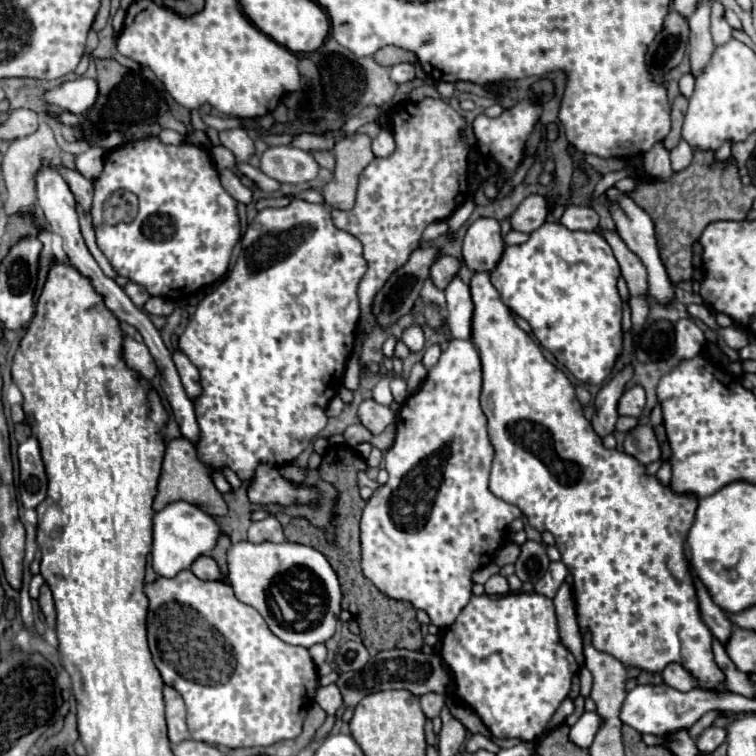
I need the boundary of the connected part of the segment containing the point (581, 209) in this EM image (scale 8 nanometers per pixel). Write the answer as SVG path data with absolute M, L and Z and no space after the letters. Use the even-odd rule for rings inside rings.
M569 205L559 221L571 231L595 231L599 225L599 215L591 207Z

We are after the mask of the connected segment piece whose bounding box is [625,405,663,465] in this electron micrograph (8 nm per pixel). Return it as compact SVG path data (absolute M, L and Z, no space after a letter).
M657 405L651 411L651 421L647 425L639 425L637 429L633 429L625 439L625 453L635 457L641 465L649 465L661 459L659 441L655 439L655 433L653 433L653 427L659 425L661 421L663 421L663 411L661 411L661 405Z

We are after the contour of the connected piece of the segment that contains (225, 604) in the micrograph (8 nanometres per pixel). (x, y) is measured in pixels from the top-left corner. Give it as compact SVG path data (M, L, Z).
M181 571L173 579L157 577L145 585L149 599L147 637L155 667L163 681L175 687L187 705L187 729L195 741L217 747L257 747L295 739L307 711L313 705L319 675L305 647L295 647L271 633L261 613L241 603L227 581L203 581L191 571Z

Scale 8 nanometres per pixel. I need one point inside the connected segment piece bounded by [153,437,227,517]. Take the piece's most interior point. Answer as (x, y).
(183, 478)

